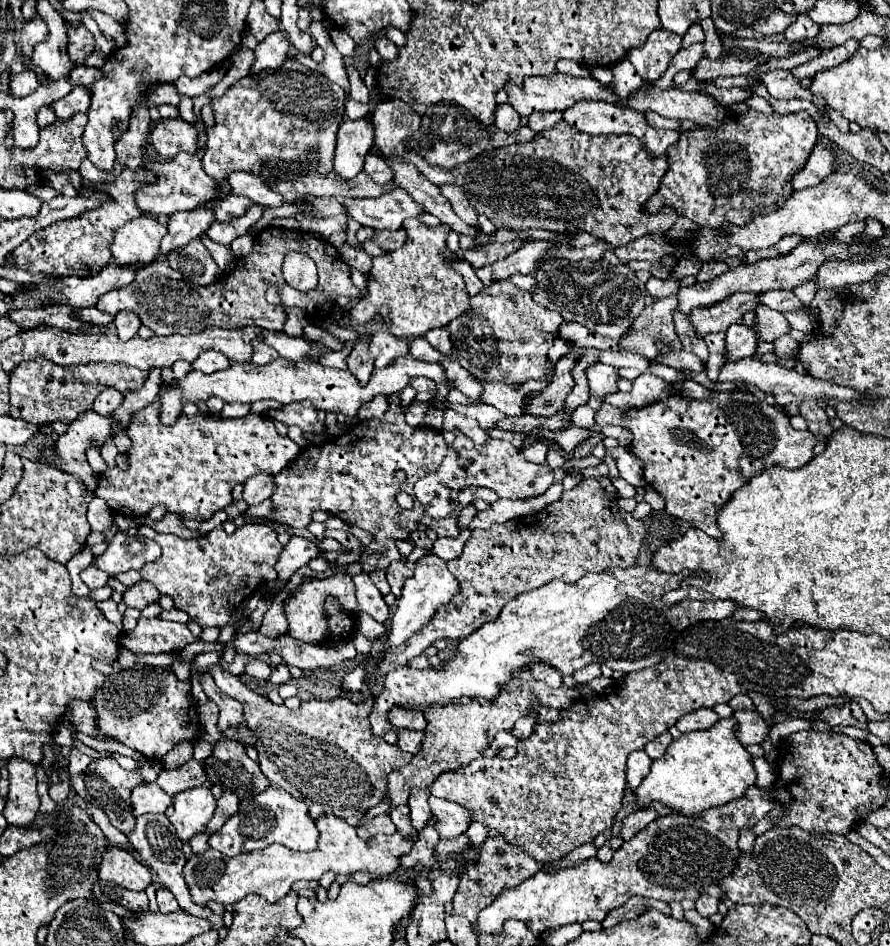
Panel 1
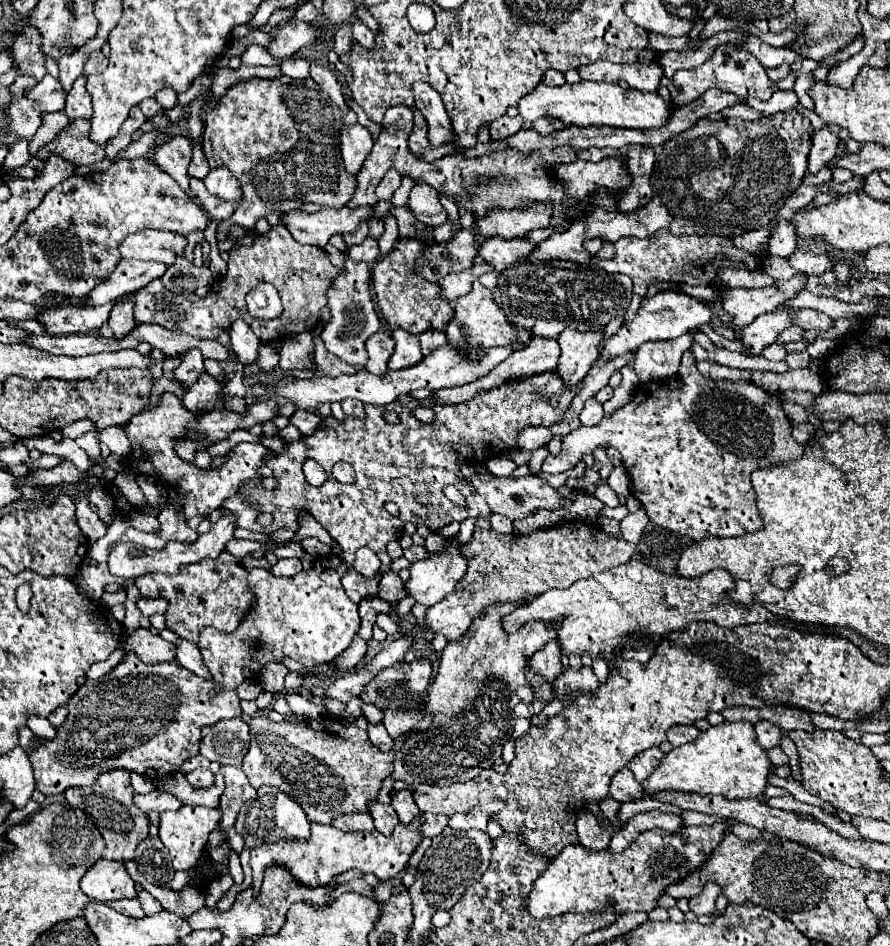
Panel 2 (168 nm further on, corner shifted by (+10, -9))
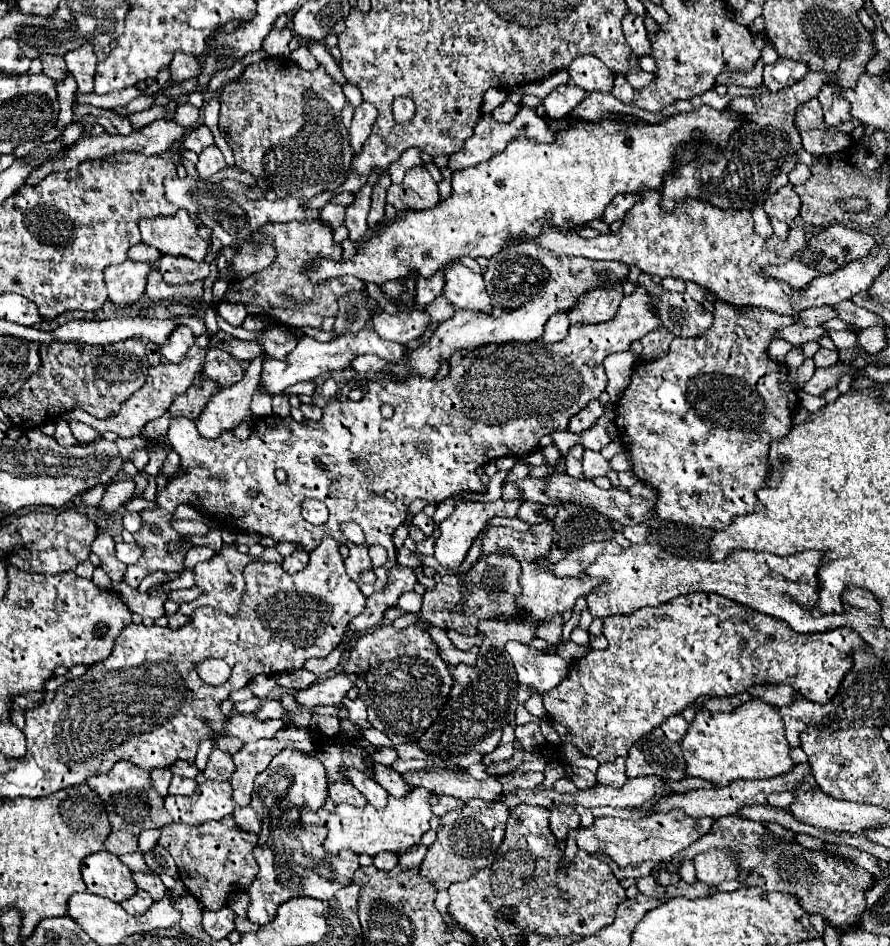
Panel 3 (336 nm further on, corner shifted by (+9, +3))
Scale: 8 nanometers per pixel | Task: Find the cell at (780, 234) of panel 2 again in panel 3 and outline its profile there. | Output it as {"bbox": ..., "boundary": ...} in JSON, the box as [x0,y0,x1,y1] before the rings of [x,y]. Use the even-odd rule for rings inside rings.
{"bbox":[763,184,801,224],"boundary":[[[787,184],[787,186],[779,188],[775,194],[771,194],[771,196],[765,200],[763,206],[765,206],[767,216],[775,216],[775,218],[791,224],[791,222],[799,216],[801,200],[799,200],[799,196],[795,194],[793,186]]]}

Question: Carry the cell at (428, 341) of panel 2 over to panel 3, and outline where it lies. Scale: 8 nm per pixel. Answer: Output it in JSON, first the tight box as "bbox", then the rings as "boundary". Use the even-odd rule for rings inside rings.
{"bbox":[423,296,455,340],"boundary":[[[439,296],[437,300],[433,300],[425,310],[429,312],[431,322],[429,322],[429,326],[427,326],[425,334],[423,334],[423,340],[431,338],[433,330],[437,330],[437,326],[439,326],[441,322],[445,322],[447,318],[453,318],[453,314],[455,314],[455,306],[453,306],[451,302],[447,302],[443,296]]]}

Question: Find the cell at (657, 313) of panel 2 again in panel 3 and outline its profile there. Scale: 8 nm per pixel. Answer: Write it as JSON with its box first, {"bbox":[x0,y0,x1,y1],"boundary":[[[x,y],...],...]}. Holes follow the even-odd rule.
{"bbox":[127,288,661,596],"boundary":[[[635,288],[631,296],[623,296],[615,318],[607,322],[599,322],[599,324],[573,324],[567,338],[561,342],[555,342],[555,344],[547,344],[543,340],[505,342],[505,344],[479,346],[473,352],[457,350],[449,358],[449,374],[443,380],[411,376],[403,382],[399,380],[371,382],[369,390],[359,402],[351,402],[351,400],[329,402],[323,408],[321,422],[311,422],[311,420],[295,422],[291,416],[281,418],[277,414],[271,414],[271,416],[257,418],[255,426],[251,422],[251,436],[247,440],[239,440],[237,436],[233,436],[233,432],[227,432],[211,442],[203,442],[191,418],[175,416],[171,418],[167,438],[173,450],[179,452],[179,456],[183,458],[181,462],[183,474],[173,478],[157,494],[155,510],[141,512],[143,524],[133,534],[133,538],[139,544],[139,548],[143,548],[143,554],[137,560],[137,564],[127,568],[127,582],[131,582],[133,586],[139,586],[139,582],[151,572],[163,570],[163,572],[181,574],[185,570],[183,562],[185,562],[187,550],[191,548],[191,542],[187,542],[179,532],[171,528],[171,520],[179,504],[189,504],[195,510],[199,510],[203,516],[209,516],[209,510],[211,510],[213,514],[229,518],[237,532],[255,532],[259,536],[269,536],[275,542],[293,542],[297,550],[303,550],[303,552],[315,550],[325,536],[333,536],[341,544],[349,546],[349,558],[345,560],[347,574],[359,584],[365,596],[371,596],[375,590],[381,590],[387,584],[387,572],[397,564],[397,548],[393,546],[391,536],[397,530],[397,526],[405,522],[411,500],[425,498],[427,502],[441,502],[459,490],[473,490],[478,493],[486,491],[477,476],[477,468],[503,456],[523,458],[539,448],[539,438],[543,434],[549,434],[561,428],[567,430],[569,420],[577,412],[581,412],[591,400],[599,398],[601,392],[605,390],[607,386],[607,376],[603,370],[605,356],[629,350],[633,340],[643,338],[647,332],[659,326],[661,326],[659,318],[655,318],[651,306],[647,306],[647,290]],[[383,404],[393,406],[395,414],[391,418],[381,416]],[[277,468],[287,472],[287,482],[279,484],[277,478],[273,478]],[[253,490],[257,492],[255,496],[249,494]],[[385,490],[395,492],[397,500],[387,502],[383,496],[375,496],[375,494],[383,494]],[[305,498],[317,498],[325,502],[325,506],[329,508],[327,524],[315,526],[315,524],[305,522],[305,518],[301,516],[301,502]],[[343,520],[353,520],[363,528],[365,532],[363,546],[349,542],[341,534],[339,524]],[[151,524],[161,526],[163,532],[153,534]],[[171,542],[179,544],[177,550],[169,550]],[[371,544],[381,544],[387,548],[389,560],[385,566],[375,568],[371,564],[371,558],[367,554]],[[365,570],[373,570],[377,574],[377,580],[373,584],[361,582],[361,574]]]}

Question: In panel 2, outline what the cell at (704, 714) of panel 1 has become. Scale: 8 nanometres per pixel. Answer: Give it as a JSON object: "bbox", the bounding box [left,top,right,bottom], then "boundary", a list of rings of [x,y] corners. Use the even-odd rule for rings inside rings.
{"bbox":[666,724,700,746],"boundary":[[[690,724],[690,726],[672,726],[666,736],[672,746],[682,746],[682,744],[696,740],[698,734],[700,734],[700,730],[694,724]]]}

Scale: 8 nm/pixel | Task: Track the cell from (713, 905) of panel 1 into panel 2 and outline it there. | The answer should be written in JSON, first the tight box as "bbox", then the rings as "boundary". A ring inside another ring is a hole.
{"bbox":[690,884,720,916],"boundary":[[[708,884],[708,886],[702,890],[702,894],[698,894],[694,900],[690,900],[690,910],[692,910],[696,916],[714,914],[714,912],[716,912],[714,902],[716,902],[718,896],[720,896],[720,886]]]}

